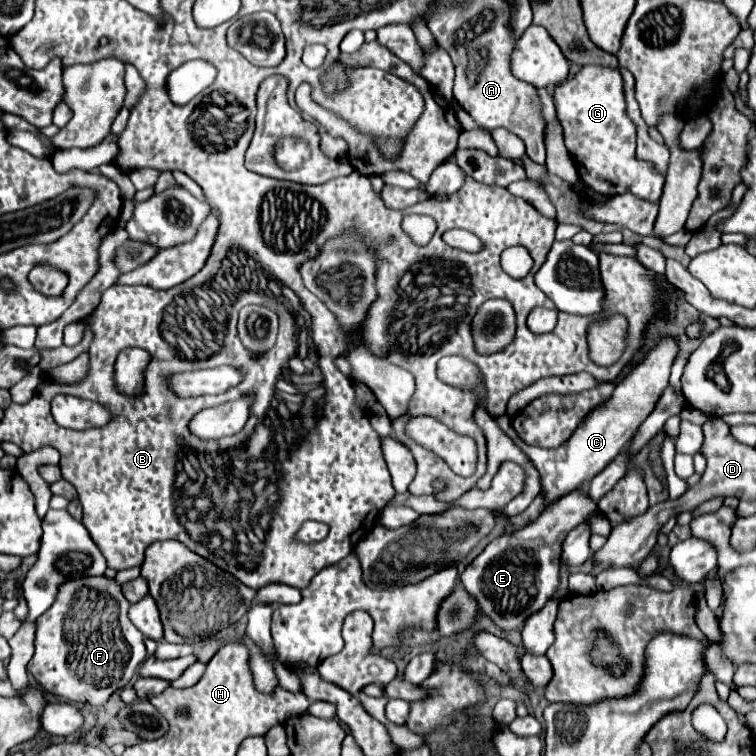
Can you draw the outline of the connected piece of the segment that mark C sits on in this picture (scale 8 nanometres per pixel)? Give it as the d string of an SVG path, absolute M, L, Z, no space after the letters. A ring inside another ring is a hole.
M663 340L651 354L647 354L647 358L641 364L637 364L631 370L631 374L627 374L615 386L613 396L605 404L601 404L601 408L595 408L593 412L589 412L589 416L585 416L581 428L577 428L577 432L573 432L573 436L559 448L525 448L525 444L517 440L517 434L513 434L509 416L497 418L499 426L523 448L523 452L531 458L533 466L537 468L541 478L541 492L545 496L545 506L553 504L555 500L563 498L565 494L577 488L587 486L587 482L593 476L597 476L601 468L605 468L611 460L615 460L615 456L619 456L619 452L635 436L639 424L653 412L663 390L669 386L669 372L675 356L677 344L673 340Z

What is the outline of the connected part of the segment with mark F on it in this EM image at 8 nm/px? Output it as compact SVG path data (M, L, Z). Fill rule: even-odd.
M93 576L93 578L81 578L81 580L69 580L61 586L61 592L57 592L57 600L53 604L53 608L49 608L49 612L45 612L45 616L41 616L37 620L37 634L35 634L35 654L31 658L31 662L27 664L27 672L39 682L39 686L49 692L55 694L67 702L83 702L83 704L91 704L91 706L101 706L107 702L107 698L115 692L121 690L135 674L137 666L145 660L145 644L143 644L143 634L131 624L131 620L127 618L127 610L129 610L129 602L125 600L125 596L121 596L121 586L115 580L109 580L105 576Z

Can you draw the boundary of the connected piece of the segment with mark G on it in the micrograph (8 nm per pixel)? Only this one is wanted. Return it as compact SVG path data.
M585 66L571 80L557 86L553 92L553 98L555 98L557 116L563 126L565 145L571 152L573 161L576 162L579 176L585 186L589 186L595 192L601 192L605 196L633 192L645 200L659 200L661 198L665 176L655 170L653 162L645 162L635 156L637 128L625 110L625 106L627 106L625 104L625 90L623 90L623 78L621 78L619 70L605 68L605 66Z

